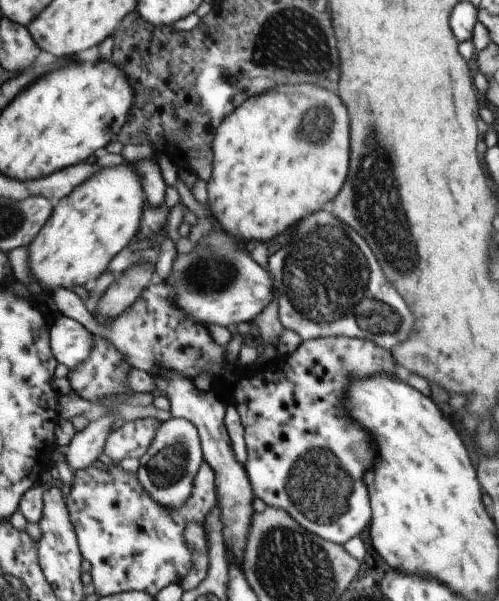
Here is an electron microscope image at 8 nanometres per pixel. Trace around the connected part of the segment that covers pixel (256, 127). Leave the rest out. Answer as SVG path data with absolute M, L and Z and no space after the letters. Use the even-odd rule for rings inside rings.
M308 83L274 87L264 95L245 99L231 112L212 139L214 173L206 181L204 206L210 220L226 235L272 243L272 239L280 239L280 231L292 231L296 221L330 201L344 183L348 171L348 115L334 93Z

